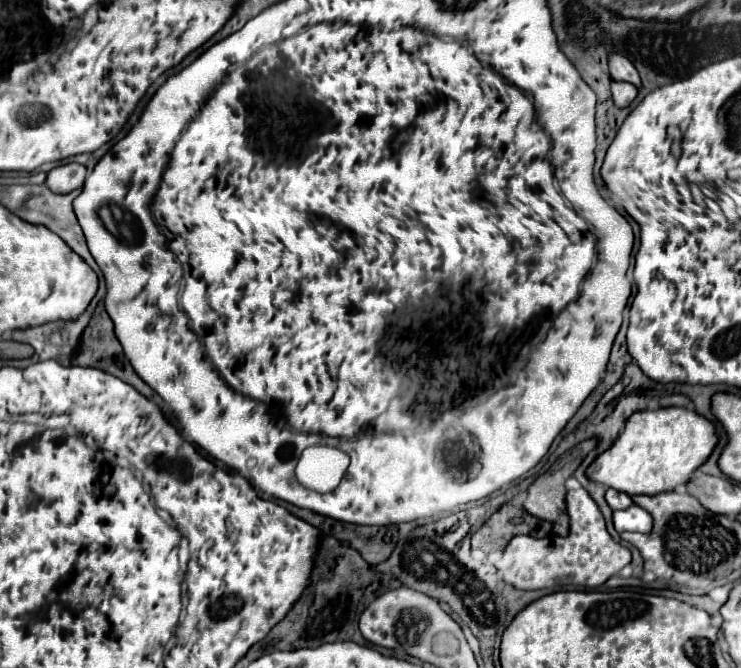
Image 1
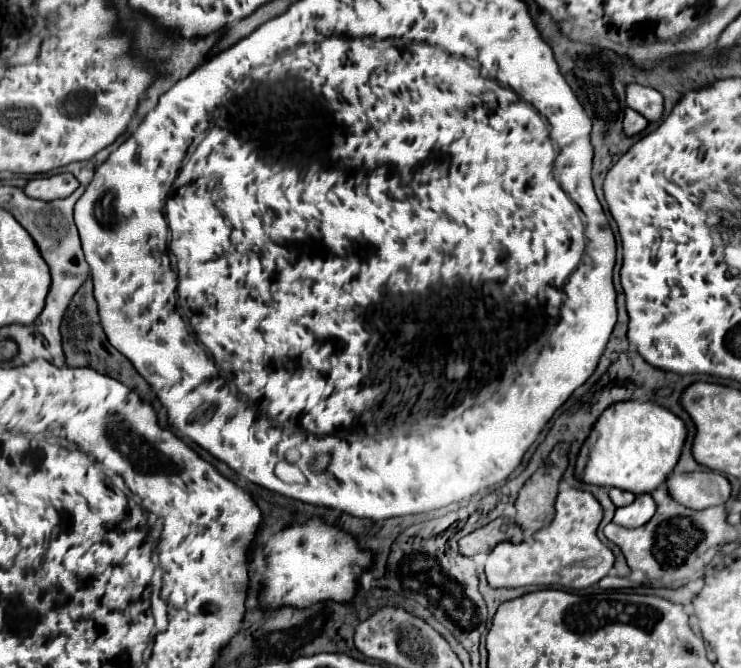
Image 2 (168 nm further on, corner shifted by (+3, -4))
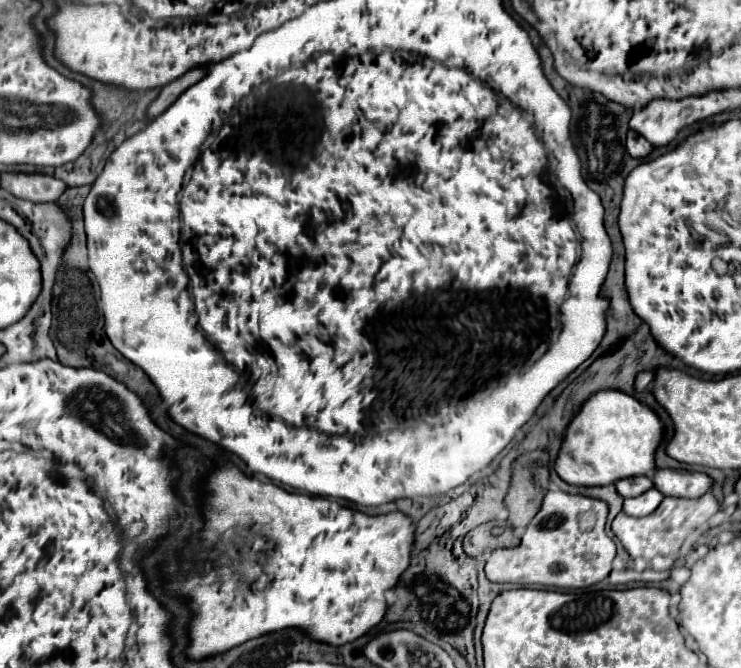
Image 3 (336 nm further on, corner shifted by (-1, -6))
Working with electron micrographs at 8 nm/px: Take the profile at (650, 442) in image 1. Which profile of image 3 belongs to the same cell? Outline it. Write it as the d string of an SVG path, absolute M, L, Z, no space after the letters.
M602 389L590 395L568 423L554 471L570 485L610 485L624 477L648 475L654 471L654 451L662 439L664 425L656 413L634 397Z

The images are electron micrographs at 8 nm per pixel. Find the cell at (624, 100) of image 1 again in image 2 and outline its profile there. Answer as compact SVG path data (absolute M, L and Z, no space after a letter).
M630 107L624 109L624 119L622 119L622 123L624 123L626 135L636 135L636 133L640 133L640 131L648 125L646 117L642 117L638 111L634 111L634 109L630 109Z

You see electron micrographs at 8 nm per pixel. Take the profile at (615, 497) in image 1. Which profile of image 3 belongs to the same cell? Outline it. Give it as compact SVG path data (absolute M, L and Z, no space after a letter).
M638 475L638 479L620 479L614 485L616 485L618 493L626 499L626 497L636 497L636 495L642 495L644 491L648 491L652 487L652 481L648 477Z

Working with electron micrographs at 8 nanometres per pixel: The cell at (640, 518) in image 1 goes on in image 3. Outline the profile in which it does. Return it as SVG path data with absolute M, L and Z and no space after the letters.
M650 489L638 497L630 497L624 501L624 513L626 515L634 515L634 517L644 517L650 515L654 511L654 507L660 505L660 501L664 499L664 495L658 489Z

